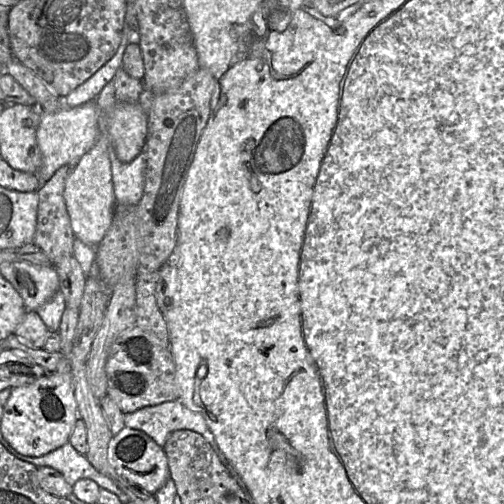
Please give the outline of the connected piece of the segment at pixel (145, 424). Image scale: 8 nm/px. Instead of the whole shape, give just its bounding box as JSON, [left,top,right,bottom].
[124,400,244,488]

